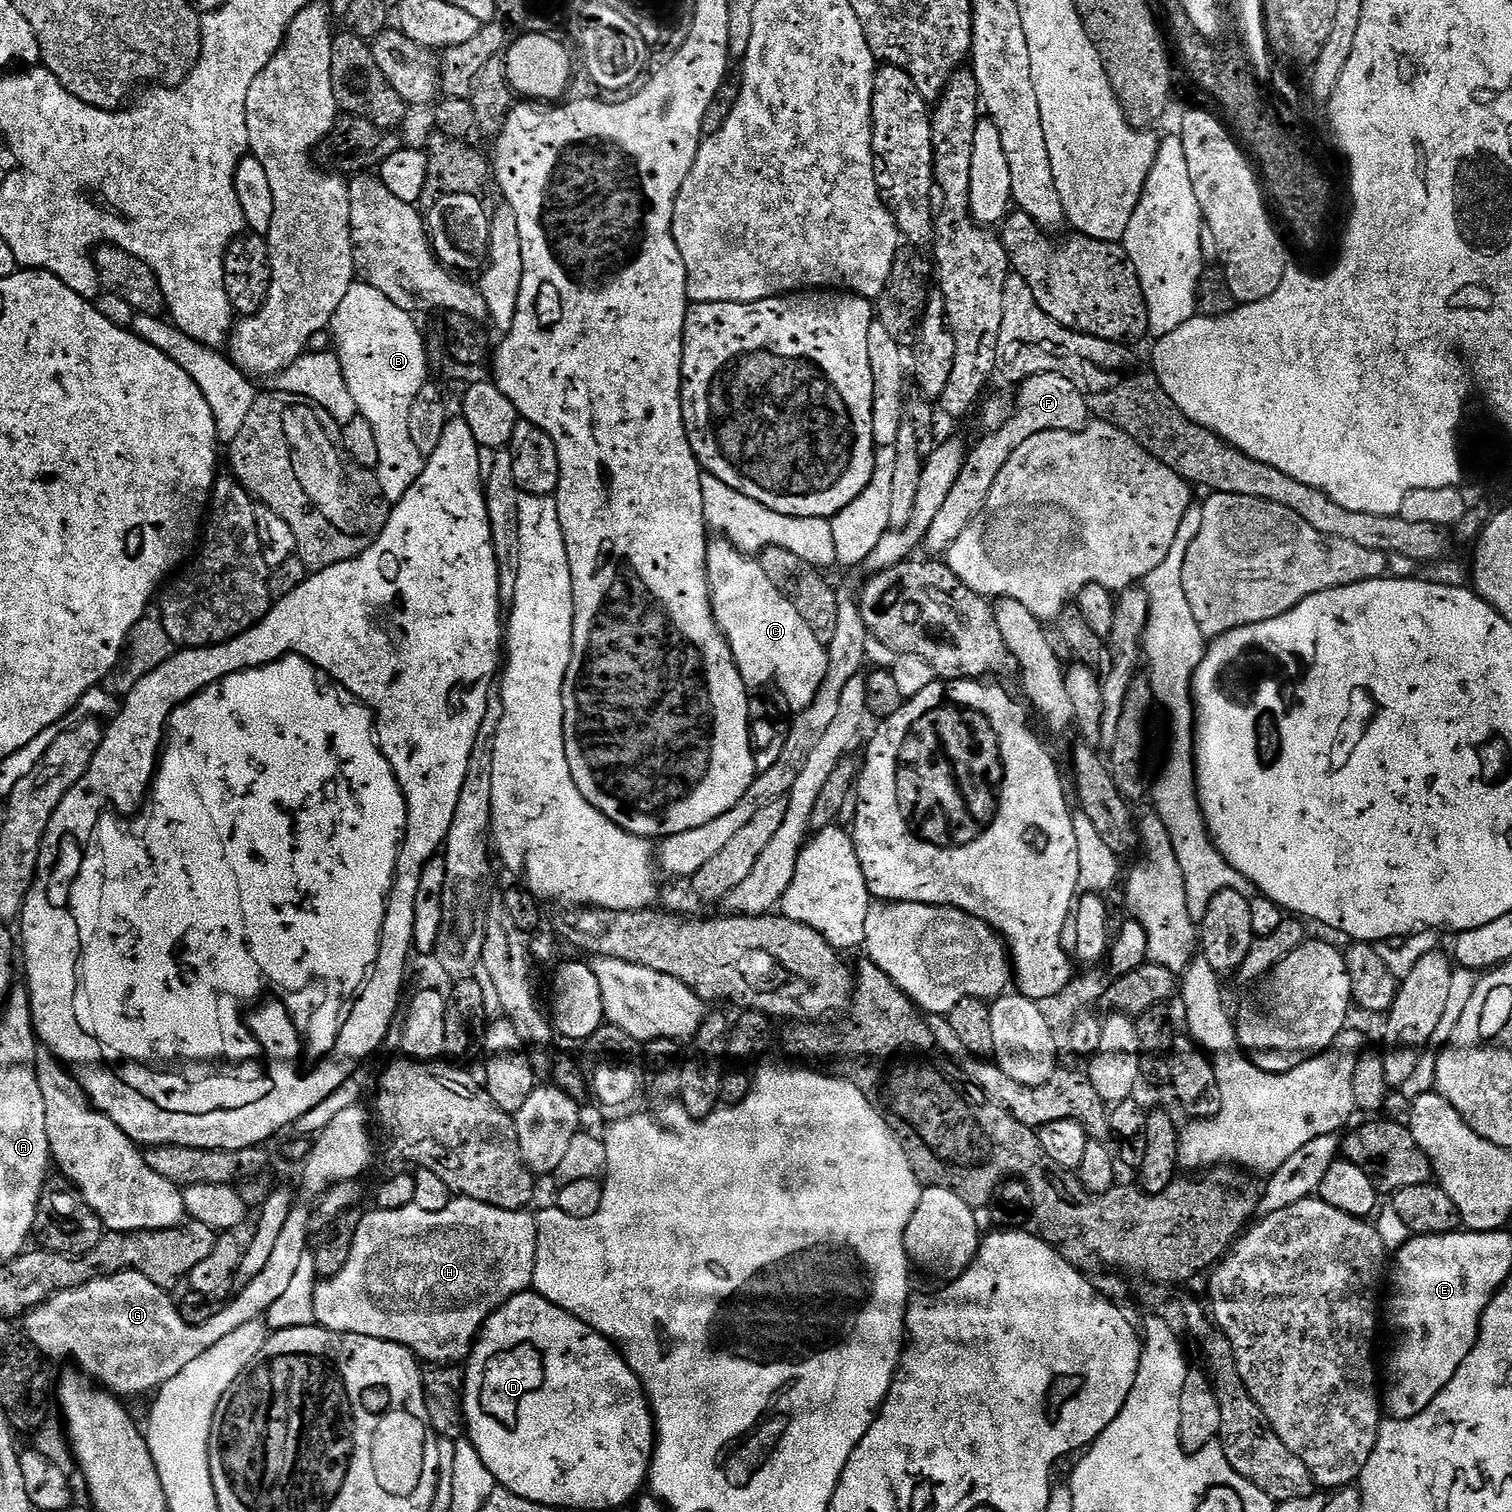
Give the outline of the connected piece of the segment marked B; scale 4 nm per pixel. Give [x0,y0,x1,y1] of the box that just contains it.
[330,282,430,506]

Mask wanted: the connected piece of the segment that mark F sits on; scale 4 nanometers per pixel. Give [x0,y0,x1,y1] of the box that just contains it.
[922,372,1090,554]

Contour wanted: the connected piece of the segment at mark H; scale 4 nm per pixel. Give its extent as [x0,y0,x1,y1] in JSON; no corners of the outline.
[314,1198,538,1366]

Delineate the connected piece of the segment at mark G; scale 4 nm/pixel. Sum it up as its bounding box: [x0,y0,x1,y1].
[23,1203,311,1397]

